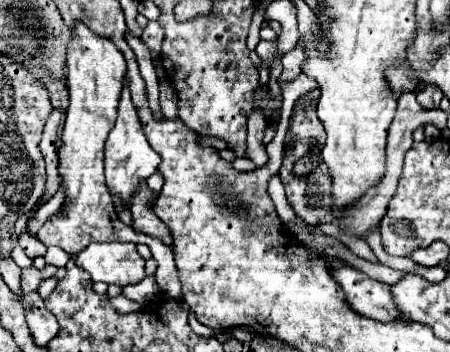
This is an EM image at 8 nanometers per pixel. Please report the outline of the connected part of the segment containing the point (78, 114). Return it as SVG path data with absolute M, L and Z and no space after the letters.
M81 21L75 25L67 43L67 89L71 101L61 137L63 145L59 151L59 159L65 161L63 179L67 193L67 213L53 215L37 233L37 239L43 245L59 245L69 255L75 255L91 241L121 239L121 231L125 227L115 213L103 175L103 145L117 119L125 69L127 65L123 53L111 39L95 35Z

